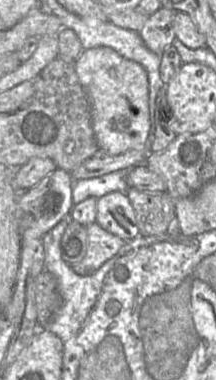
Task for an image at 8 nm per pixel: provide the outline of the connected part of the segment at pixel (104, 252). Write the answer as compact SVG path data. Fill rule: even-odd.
M96 221L87 226L87 250L84 258L72 266L75 273L88 276L98 270L124 246L125 240L103 229Z

